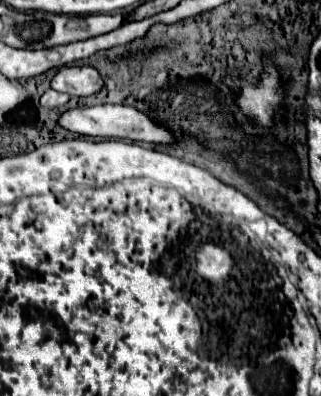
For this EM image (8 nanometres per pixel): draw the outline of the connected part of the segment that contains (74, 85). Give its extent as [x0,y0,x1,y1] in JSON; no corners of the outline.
[51,65,103,97]

